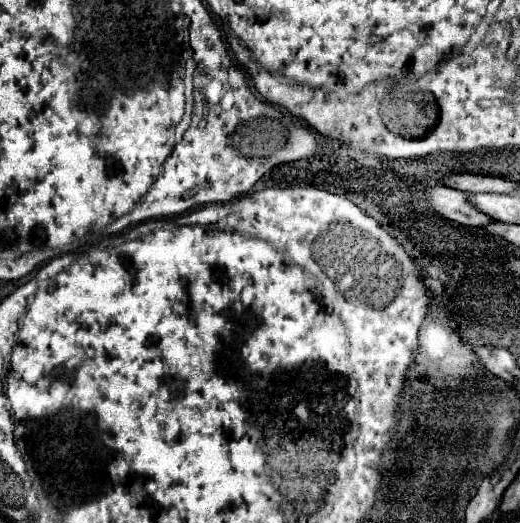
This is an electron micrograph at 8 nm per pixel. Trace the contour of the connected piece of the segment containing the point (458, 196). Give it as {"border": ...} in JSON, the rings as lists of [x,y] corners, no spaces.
{"border":[[[435,186],[427,192],[427,196],[431,200],[433,210],[437,210],[445,218],[459,222],[463,226],[485,226],[485,224],[495,222],[495,220],[491,220],[491,216],[477,210],[469,202],[469,194],[465,194],[461,190],[455,190],[449,186]]]}

